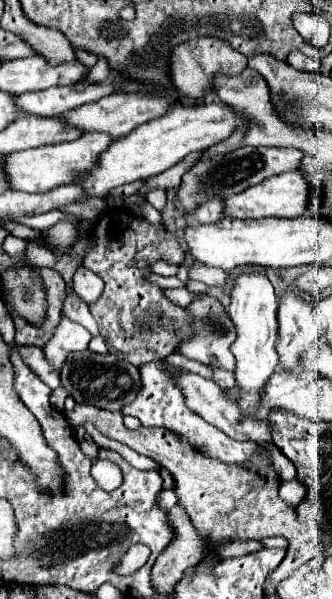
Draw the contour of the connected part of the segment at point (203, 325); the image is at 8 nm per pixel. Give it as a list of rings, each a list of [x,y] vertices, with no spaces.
[[[205,296],[201,300],[193,300],[191,306],[187,308],[195,318],[197,322],[193,324],[195,326],[195,336],[181,342],[179,346],[179,352],[187,358],[193,358],[193,360],[199,360],[207,366],[215,366],[215,364],[223,364],[223,368],[227,370],[233,370],[235,368],[235,356],[231,354],[229,346],[235,342],[235,326],[231,324],[231,318],[229,314],[223,310],[221,302],[213,296]]]

